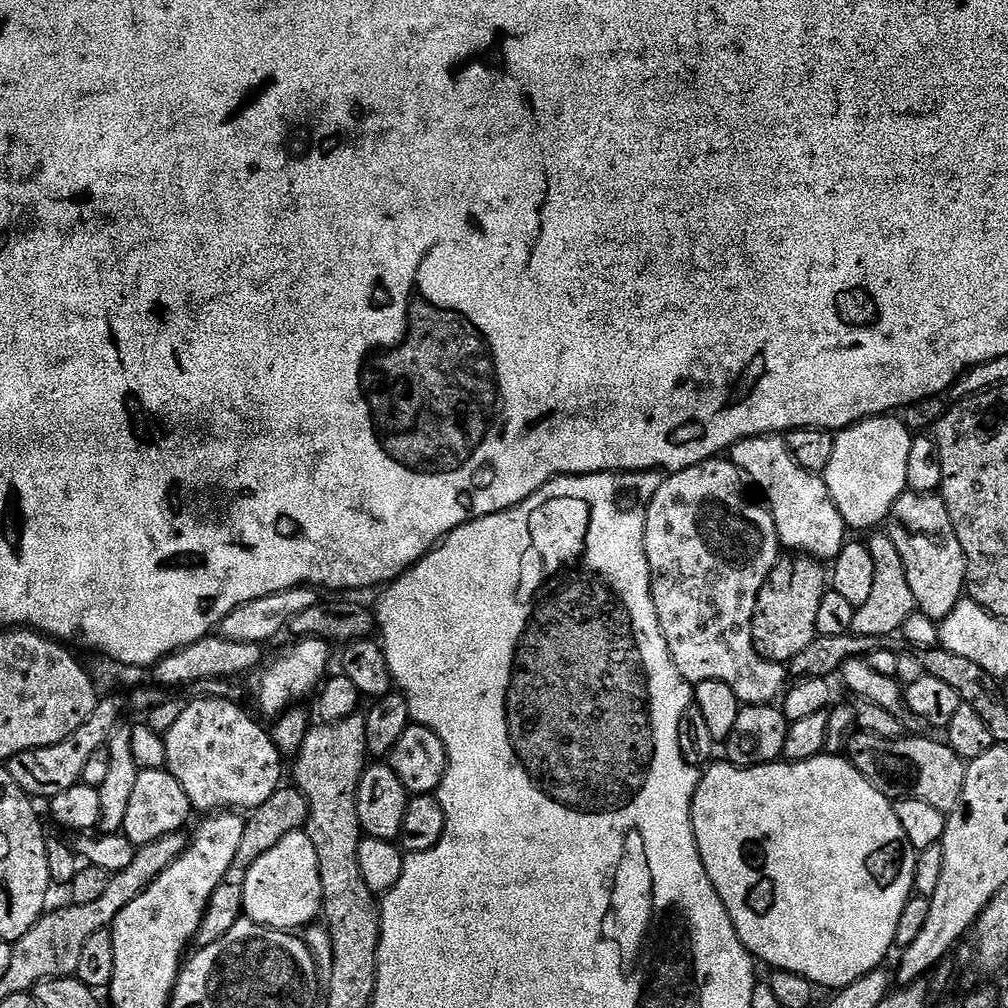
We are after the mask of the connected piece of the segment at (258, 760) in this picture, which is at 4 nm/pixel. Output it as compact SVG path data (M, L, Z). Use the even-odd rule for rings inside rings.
M199 698L193 704L190 702L184 704L182 714L178 718L178 722L174 722L174 726L170 726L170 730L164 736L166 742L166 771L174 778L178 778L178 786L182 786L182 790L186 790L186 798L190 798L193 809L204 811L204 814L212 814L217 810L251 810L262 806L262 802L266 802L266 798L270 798L270 794L274 794L282 786L280 780L280 760L282 753L276 749L276 743L273 742L269 729L263 728L260 724L255 724L242 709L236 704L231 704L228 698Z

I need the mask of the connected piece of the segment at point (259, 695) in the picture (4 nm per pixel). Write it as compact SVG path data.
M297 639L296 644L288 644L276 657L265 659L255 673L256 681L252 684L252 696L256 704L271 718L279 717L289 708L299 705L308 695L319 689L329 671L328 659L333 659L334 652L326 640Z

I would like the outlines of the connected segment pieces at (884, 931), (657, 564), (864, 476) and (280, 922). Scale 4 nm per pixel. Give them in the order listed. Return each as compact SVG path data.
M821 754L809 760L760 764L756 768L738 768L727 762L715 764L707 769L709 772L705 771L701 775L700 785L697 786L692 799L692 829L698 854L702 858L702 866L706 866L706 874L710 874L710 882L714 890L718 890L718 898L722 898L722 906L726 906L726 914L730 914L734 930L746 950L752 953L761 965L769 964L769 969L804 976L811 984L821 989L846 988L866 973L877 971L883 965L880 963L887 958L888 951L893 951L898 918L902 918L906 902L914 895L914 870L918 855L902 830L902 822L898 822L893 801L883 796L855 768L851 760L840 754Z
M728 458L703 460L700 464L683 468L681 472L671 473L664 479L659 490L652 495L651 500L647 501L644 513L644 553L650 566L654 610L658 614L658 622L662 626L662 634L666 638L666 646L670 650L670 658L674 662L678 674L682 674L682 678L693 686L711 680L726 682L726 686L730 686L730 690L734 690L734 694L740 699L741 705L747 706L750 704L772 704L775 701L775 696L777 695L777 699L785 691L784 672L786 676L786 668L783 664L775 664L773 660L762 658L752 641L752 619L754 618L756 599L770 570L774 570L776 561L782 555L782 545L776 533L772 513L768 511L767 507L760 505L759 508L758 505L751 504L744 497L743 483L745 484L745 481L742 479L740 469L736 468Z
M885 414L837 431L835 438L830 466L822 473L830 498L849 529L875 529L887 521L894 502L908 488L906 461L910 458L913 433L895 415Z
M307 831L286 834L286 838L282 838L272 850L266 850L266 854L262 854L246 874L243 915L255 924L283 932L304 930L315 921L312 920L315 916L321 915L323 906L318 854Z

